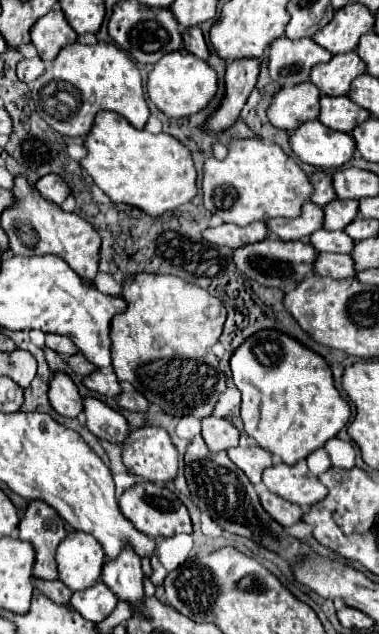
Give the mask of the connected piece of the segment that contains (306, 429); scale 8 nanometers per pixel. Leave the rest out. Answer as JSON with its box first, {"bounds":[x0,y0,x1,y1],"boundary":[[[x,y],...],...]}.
{"bounds":[231,330,351,466],"boundary":[[[261,330],[247,338],[235,350],[231,370],[243,394],[241,420],[247,436],[289,466],[323,448],[349,422],[351,408],[337,392],[327,362],[287,334]]]}

